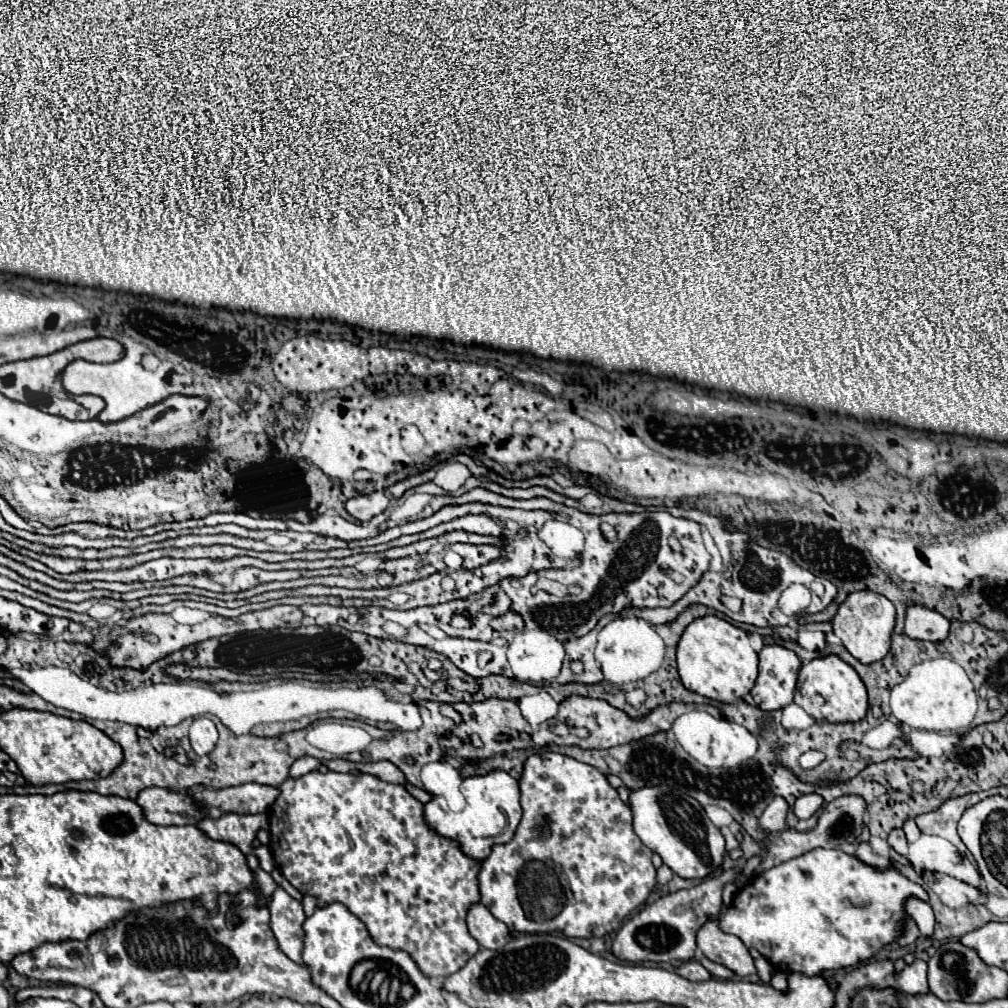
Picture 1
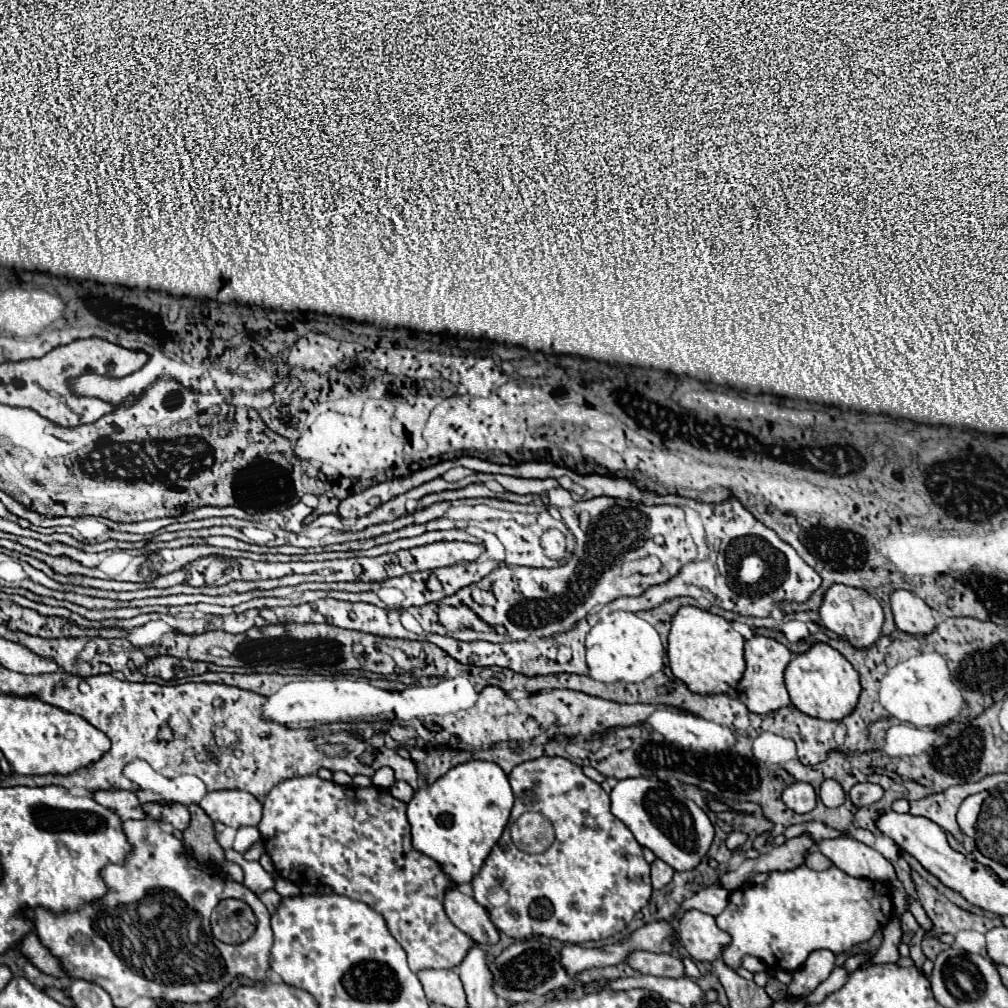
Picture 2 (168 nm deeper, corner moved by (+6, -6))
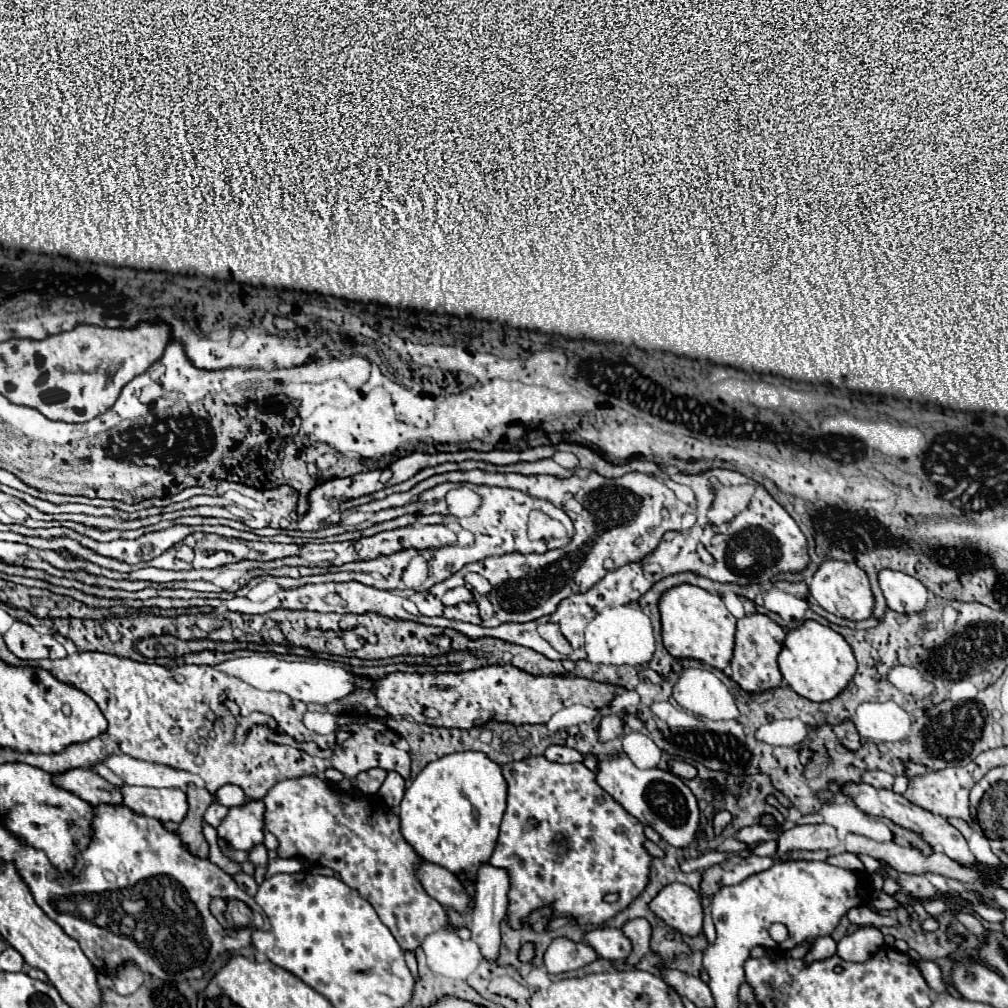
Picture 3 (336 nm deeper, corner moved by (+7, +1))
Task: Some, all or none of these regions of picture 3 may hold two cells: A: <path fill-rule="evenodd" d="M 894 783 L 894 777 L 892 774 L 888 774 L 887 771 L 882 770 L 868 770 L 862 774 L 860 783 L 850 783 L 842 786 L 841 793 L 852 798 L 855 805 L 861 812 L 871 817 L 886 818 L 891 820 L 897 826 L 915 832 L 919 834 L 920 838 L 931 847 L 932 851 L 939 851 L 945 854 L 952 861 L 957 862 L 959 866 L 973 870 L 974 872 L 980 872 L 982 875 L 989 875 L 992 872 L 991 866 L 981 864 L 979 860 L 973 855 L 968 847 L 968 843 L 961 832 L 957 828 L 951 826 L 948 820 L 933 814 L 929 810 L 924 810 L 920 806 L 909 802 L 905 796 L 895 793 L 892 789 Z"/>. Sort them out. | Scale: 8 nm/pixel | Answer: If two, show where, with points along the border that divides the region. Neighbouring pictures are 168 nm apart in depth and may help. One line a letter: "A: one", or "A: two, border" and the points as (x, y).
A: two, border (860, 783), (864, 782), (879, 789), (891, 789)

